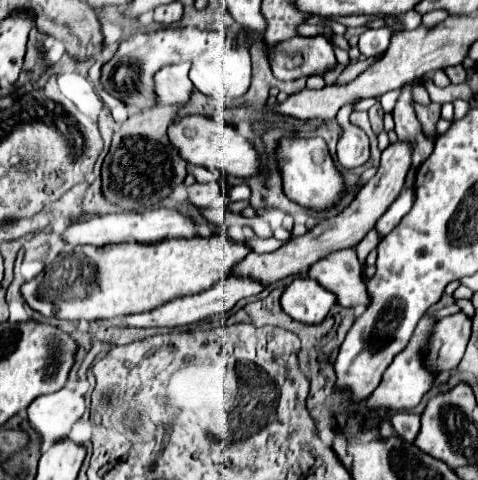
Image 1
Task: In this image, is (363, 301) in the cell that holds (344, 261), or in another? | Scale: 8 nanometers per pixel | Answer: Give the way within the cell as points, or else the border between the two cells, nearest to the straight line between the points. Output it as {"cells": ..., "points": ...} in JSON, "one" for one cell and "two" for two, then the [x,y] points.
{"cells":"one","points":[[349,282]]}

